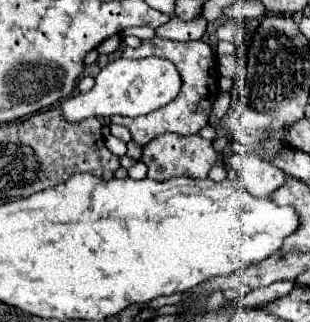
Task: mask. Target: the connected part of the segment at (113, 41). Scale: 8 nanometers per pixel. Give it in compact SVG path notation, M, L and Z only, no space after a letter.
M111 36L111 38L107 38L107 40L103 40L99 46L97 46L97 52L99 54L111 54L111 52L115 52L118 50L121 45L120 36Z

